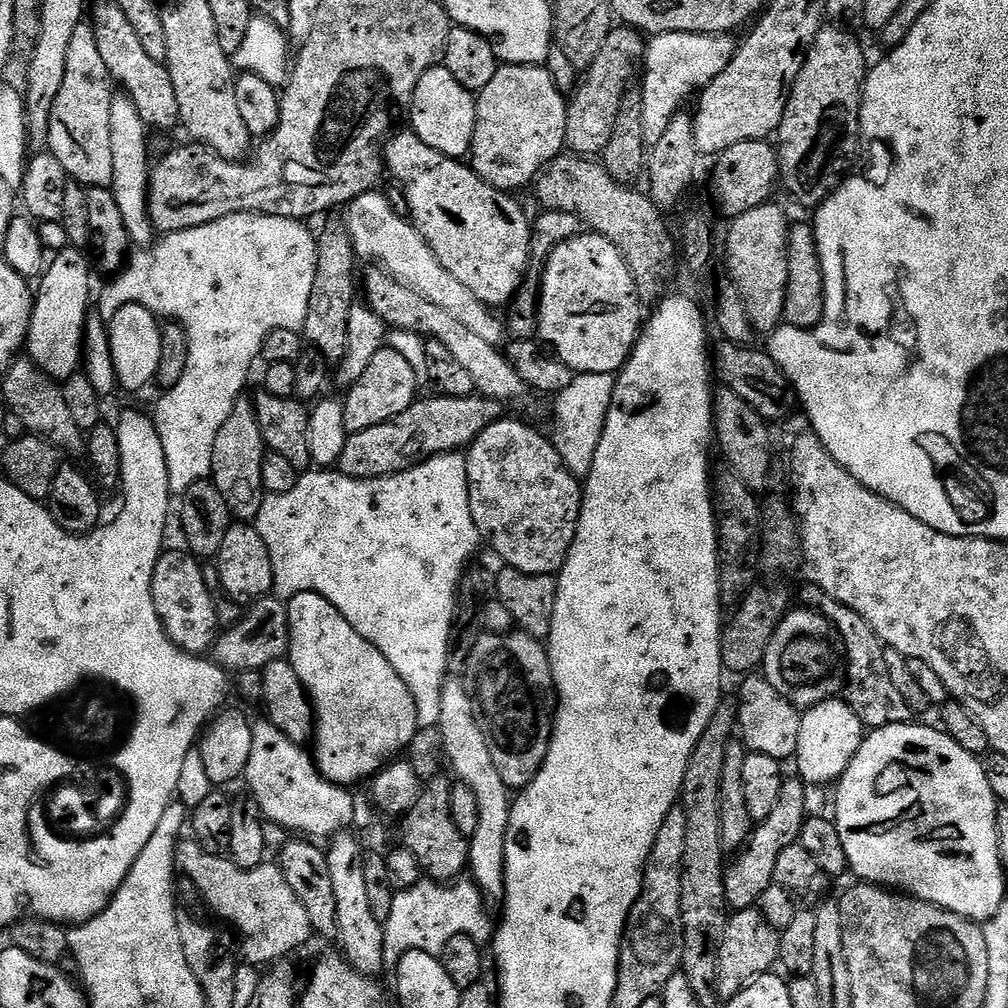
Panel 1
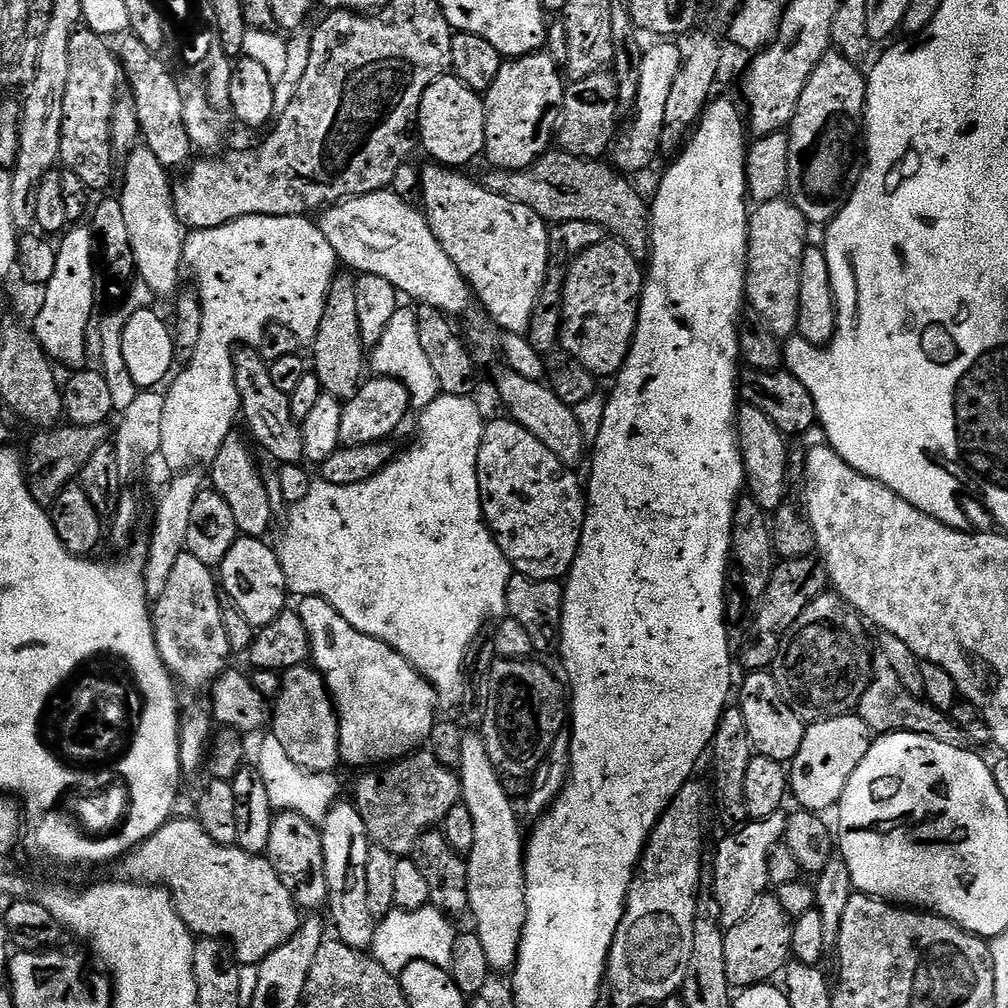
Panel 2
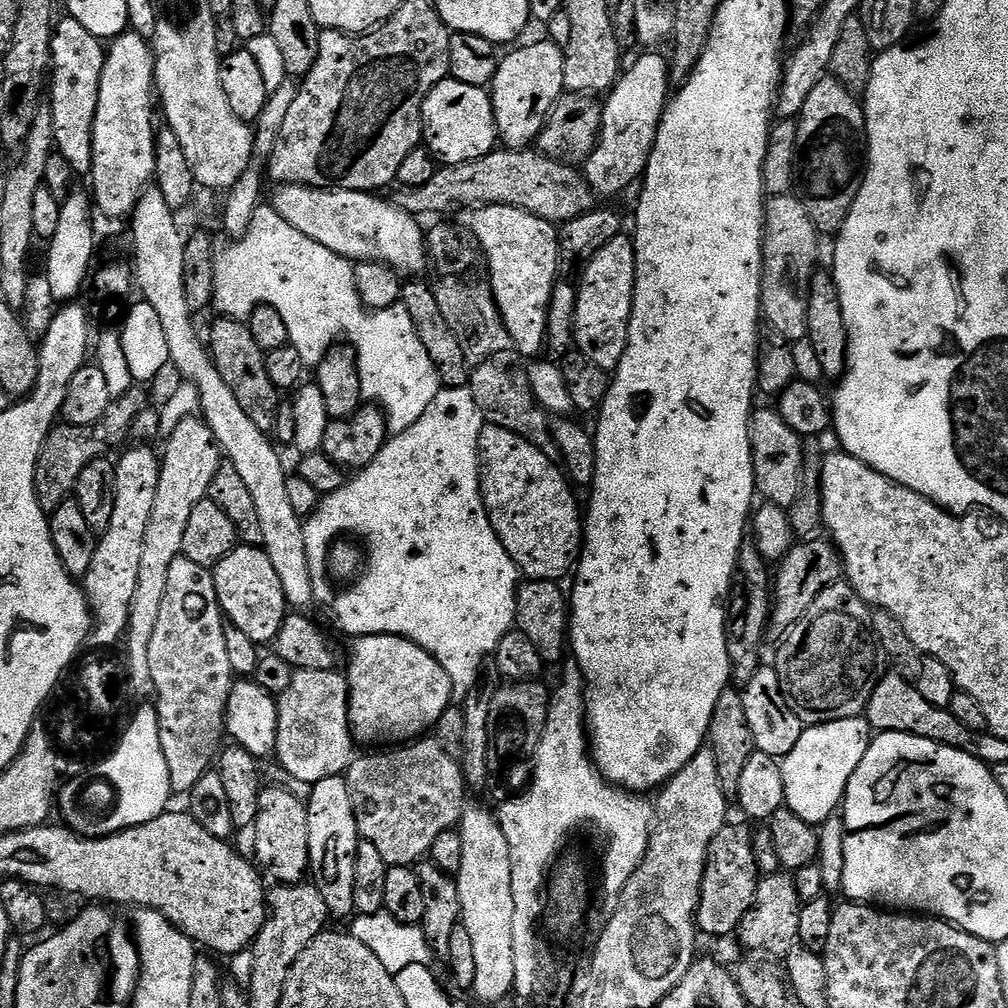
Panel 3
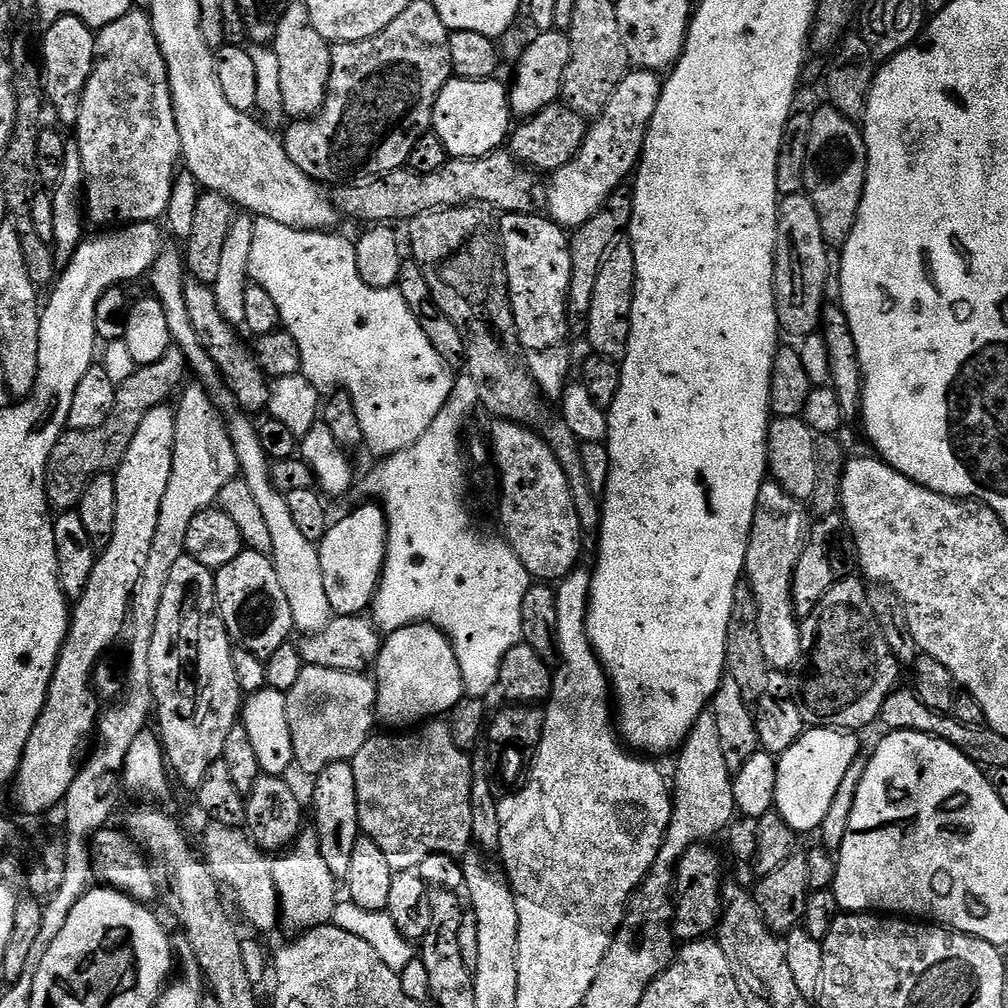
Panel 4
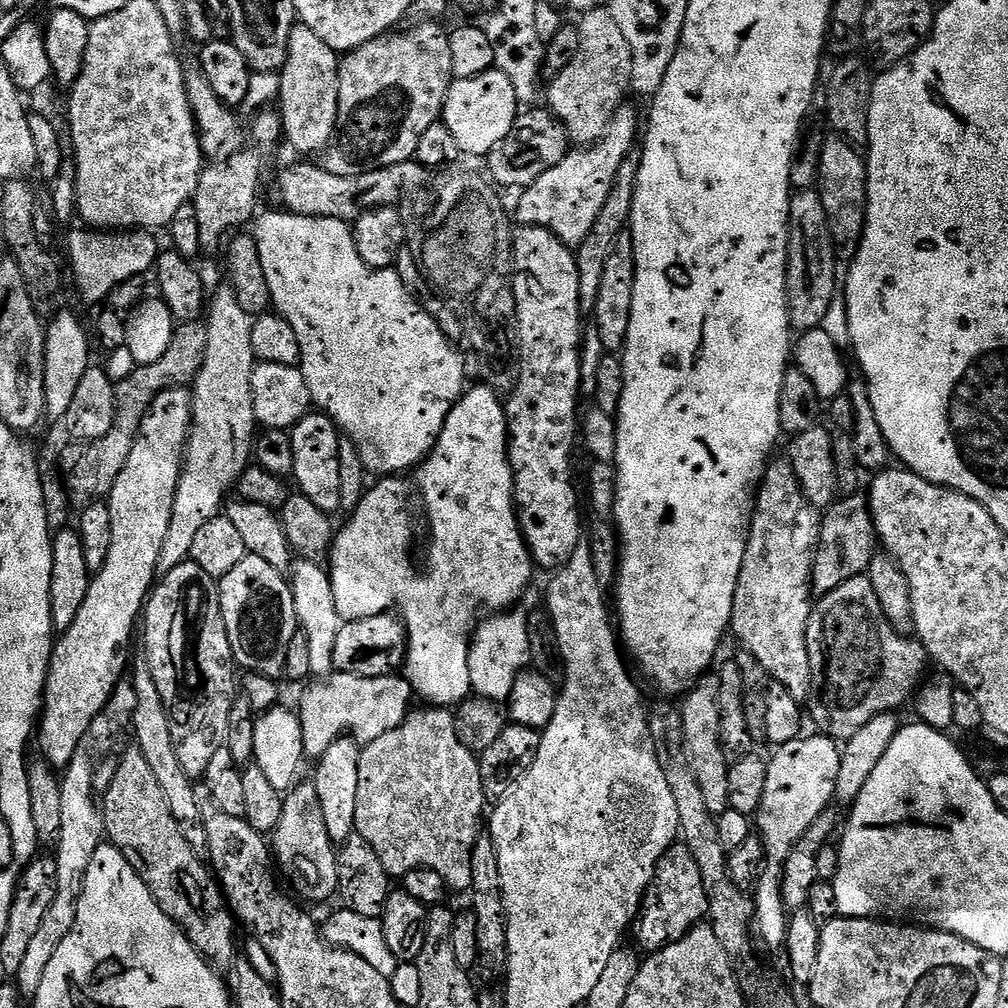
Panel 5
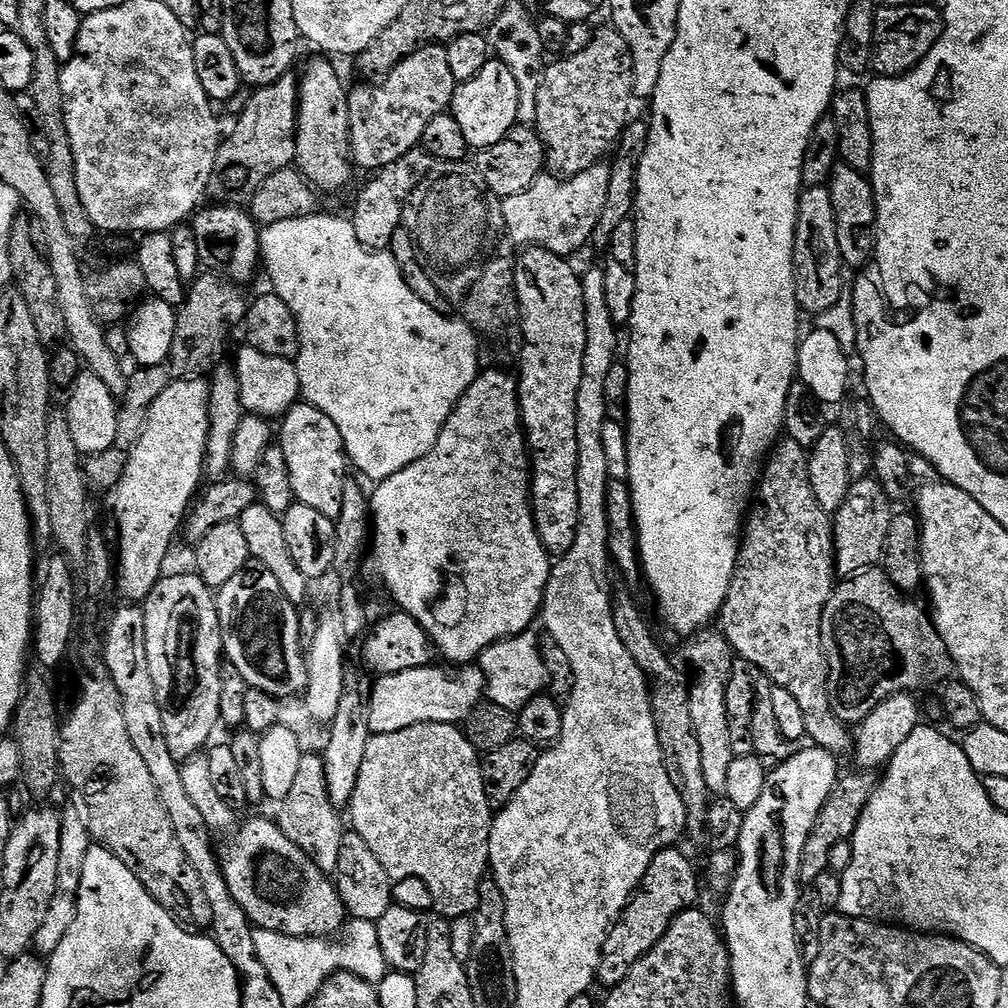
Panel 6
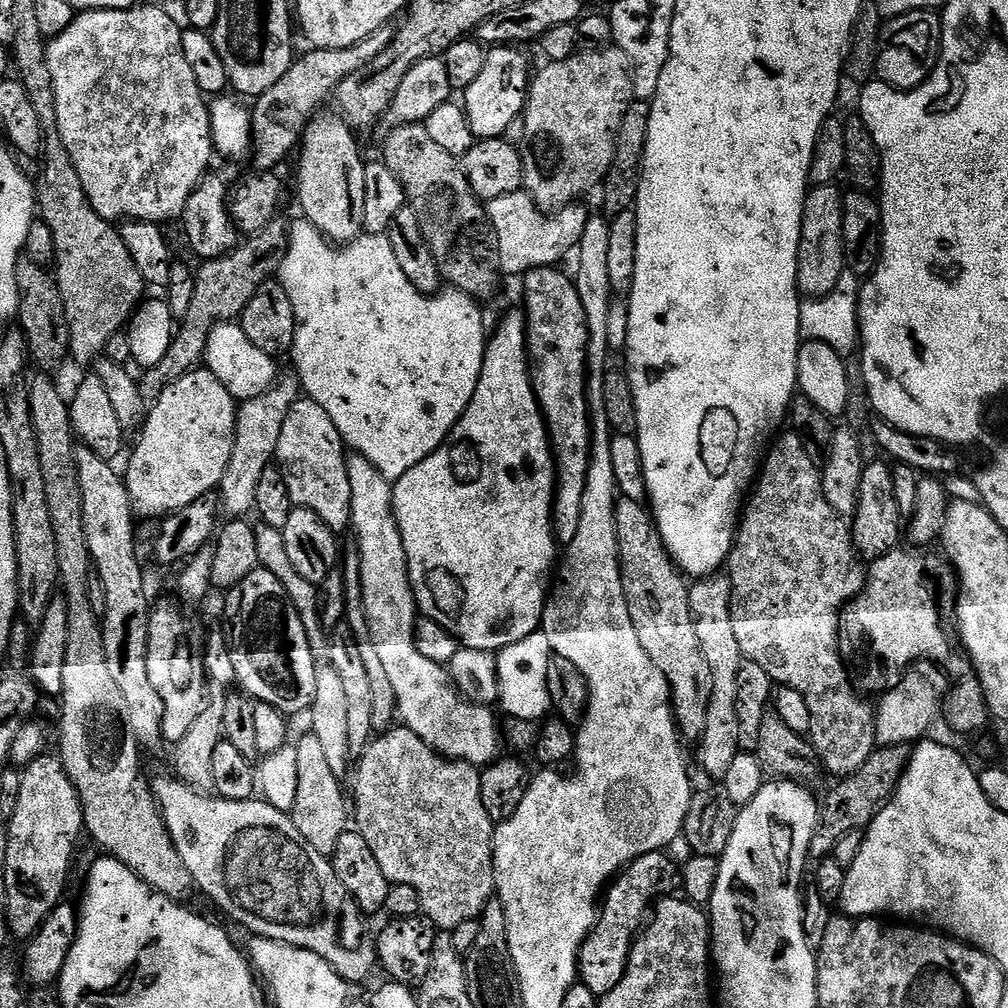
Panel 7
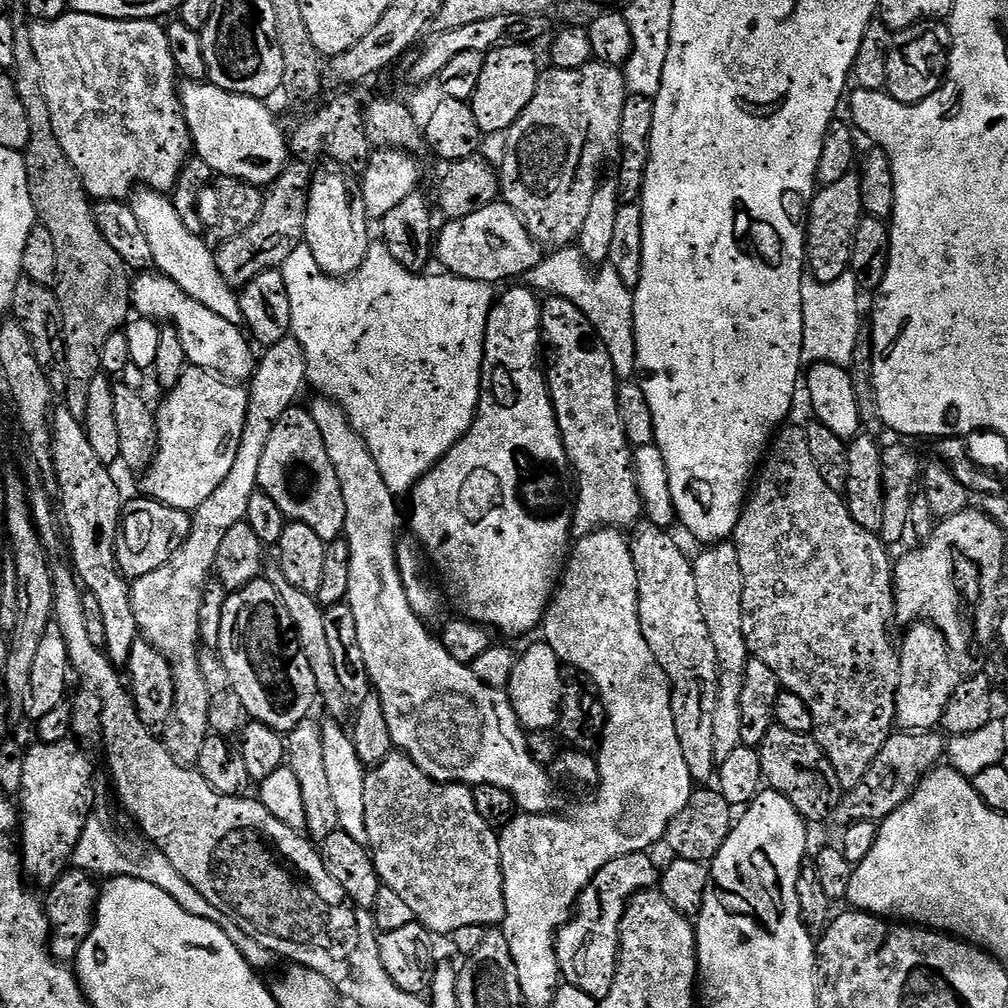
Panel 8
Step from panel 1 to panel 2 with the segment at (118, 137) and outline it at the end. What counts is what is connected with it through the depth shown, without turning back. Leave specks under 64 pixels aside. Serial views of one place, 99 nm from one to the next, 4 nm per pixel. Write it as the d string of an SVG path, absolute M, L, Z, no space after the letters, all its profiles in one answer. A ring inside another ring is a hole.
M136 146L127 153L124 164L124 181L120 184L118 199L122 202L122 214L126 217L126 230L130 233L130 246L134 250L136 276L157 297L173 295L172 283L182 272L185 229L176 217L172 205L173 181L168 180L169 169L154 158L150 149Z

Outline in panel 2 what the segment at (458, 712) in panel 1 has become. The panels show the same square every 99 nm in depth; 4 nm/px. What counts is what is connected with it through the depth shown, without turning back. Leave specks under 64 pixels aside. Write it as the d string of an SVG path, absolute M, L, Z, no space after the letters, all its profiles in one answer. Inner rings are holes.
M470 734L463 737L462 750L461 750L461 762L458 767L458 775L460 777L460 794L462 797L462 803L470 810L470 818L474 818L474 846L466 854L468 862L468 912L470 917L476 925L474 925L474 931L476 935L482 938L482 946L486 949L486 962L490 962L490 966L497 973L507 973L509 969L515 965L516 955L520 949L520 934L524 929L524 850L526 847L525 837L520 837L520 820L516 817L516 808L512 805L512 800L508 797L508 792L505 781L502 779L499 772L497 772L494 762L490 762L490 754L486 750L484 745L483 735L476 734L476 736L470 736Z

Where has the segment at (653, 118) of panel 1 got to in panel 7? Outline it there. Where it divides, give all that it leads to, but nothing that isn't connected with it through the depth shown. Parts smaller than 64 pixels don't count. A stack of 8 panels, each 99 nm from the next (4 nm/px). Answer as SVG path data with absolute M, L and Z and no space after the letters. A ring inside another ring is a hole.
M523 190L502 194L502 198L487 201L486 220L487 223L492 223L492 232L496 235L499 271L505 277L508 275L520 278L534 268L559 265L559 260L579 245L582 232L586 230L590 212L582 205L583 203L577 202L569 204L567 208L562 208L555 214L545 214Z

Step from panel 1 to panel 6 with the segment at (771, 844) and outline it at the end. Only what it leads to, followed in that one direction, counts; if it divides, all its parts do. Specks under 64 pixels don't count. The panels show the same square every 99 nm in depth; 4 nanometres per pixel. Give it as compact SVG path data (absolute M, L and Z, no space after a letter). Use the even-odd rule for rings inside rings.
M673 846L663 848L658 854L654 854L654 862L650 862L650 870L642 878L639 888L632 894L632 900L624 907L624 915L612 925L608 932L608 937L604 943L604 949L600 955L600 965L596 968L596 975L599 983L605 984L605 989L611 990L616 985L621 984L626 978L626 974L643 958L662 942L662 934L671 926L672 920L678 914L682 914L686 909L693 907L697 903L696 899L702 892L702 880L698 875L698 868L688 861L688 856L684 852L679 852L679 847Z

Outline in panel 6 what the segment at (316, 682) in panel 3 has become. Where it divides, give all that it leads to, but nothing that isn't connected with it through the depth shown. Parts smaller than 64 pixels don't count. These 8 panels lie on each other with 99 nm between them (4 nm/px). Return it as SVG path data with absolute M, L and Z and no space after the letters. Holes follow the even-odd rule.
M475 663L445 669L436 667L402 670L397 676L379 677L371 685L368 709L373 734L394 734L394 730L406 730L406 726L419 724L460 726L485 703L488 680Z

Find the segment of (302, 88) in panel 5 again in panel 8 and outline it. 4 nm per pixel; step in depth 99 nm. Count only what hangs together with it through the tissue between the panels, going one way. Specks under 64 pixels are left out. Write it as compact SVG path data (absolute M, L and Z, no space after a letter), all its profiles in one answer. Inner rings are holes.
M340 166L321 167L312 177L312 185L308 191L308 209L306 210L306 230L304 231L304 243L328 276L343 278L351 276L361 266L368 253L370 237L368 237L368 224L370 217L366 210L366 202L362 198L360 180L352 177L351 171Z

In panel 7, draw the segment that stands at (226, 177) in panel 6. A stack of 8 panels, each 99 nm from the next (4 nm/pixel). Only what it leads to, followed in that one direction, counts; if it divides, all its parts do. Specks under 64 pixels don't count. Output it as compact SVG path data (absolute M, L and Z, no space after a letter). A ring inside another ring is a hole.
M391 27L380 28L370 38L358 42L349 48L342 50L330 50L329 48L312 48L305 56L297 55L293 59L290 70L270 86L261 96L255 97L256 108L252 113L252 139L254 152L256 148L257 169L272 170L280 164L288 155L295 153L300 147L301 139L312 117L321 111L324 100L333 99L336 87L350 74L354 74L362 66L370 66L378 54L382 54L392 44L394 32Z

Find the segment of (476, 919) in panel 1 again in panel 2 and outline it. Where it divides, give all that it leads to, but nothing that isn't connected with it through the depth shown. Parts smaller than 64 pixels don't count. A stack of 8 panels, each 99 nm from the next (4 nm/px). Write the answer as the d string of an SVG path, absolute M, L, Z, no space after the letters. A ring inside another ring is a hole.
M431 906L415 908L409 912L394 910L377 923L371 955L379 959L380 965L391 976L397 978L402 974L402 970L406 970L406 966L410 966L410 962L415 960L425 960L439 968L451 969L452 951L458 932L457 929L452 929L448 920L451 919L445 913Z

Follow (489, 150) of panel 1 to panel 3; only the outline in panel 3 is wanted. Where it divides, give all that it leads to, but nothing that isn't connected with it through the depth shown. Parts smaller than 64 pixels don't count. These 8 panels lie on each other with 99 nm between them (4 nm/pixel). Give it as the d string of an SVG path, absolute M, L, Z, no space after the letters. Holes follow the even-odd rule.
M547 38L525 48L515 48L501 59L490 85L490 95L499 143L505 148L524 150L535 145L552 107L565 95L564 49Z

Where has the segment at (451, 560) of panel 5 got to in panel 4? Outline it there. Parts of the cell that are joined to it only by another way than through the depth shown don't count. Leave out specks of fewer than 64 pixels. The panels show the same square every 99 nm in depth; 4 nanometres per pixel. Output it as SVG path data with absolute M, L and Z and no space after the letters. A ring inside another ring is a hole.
M364 502L361 508L333 523L318 541L319 562L326 598L335 615L357 616L365 613L372 603L384 570L388 549L388 521L379 503ZM411 624L399 632L387 633L380 645L375 672L375 715L393 724L396 730L443 717L451 713L455 705L466 696L462 670L452 649L452 641L433 624Z

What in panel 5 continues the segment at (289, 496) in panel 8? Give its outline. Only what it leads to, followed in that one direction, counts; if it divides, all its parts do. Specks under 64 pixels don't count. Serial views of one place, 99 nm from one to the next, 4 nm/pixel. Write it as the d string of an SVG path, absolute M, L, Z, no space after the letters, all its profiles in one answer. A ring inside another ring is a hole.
M309 411L290 429L294 450L294 466L291 475L296 478L299 495L310 498L318 510L329 514L341 511L342 486L338 479L338 442L341 433L331 416L319 411Z

